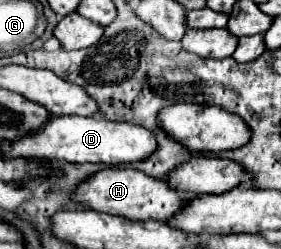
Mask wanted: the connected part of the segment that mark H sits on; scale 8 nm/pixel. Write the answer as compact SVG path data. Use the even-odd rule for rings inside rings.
M103 169L91 179L87 179L83 185L79 185L73 199L75 203L85 205L87 209L95 209L101 213L119 215L127 219L137 219L137 221L147 221L147 219L169 221L175 213L179 213L187 205L187 199L179 197L177 191L171 189L167 179L155 179L135 169Z

